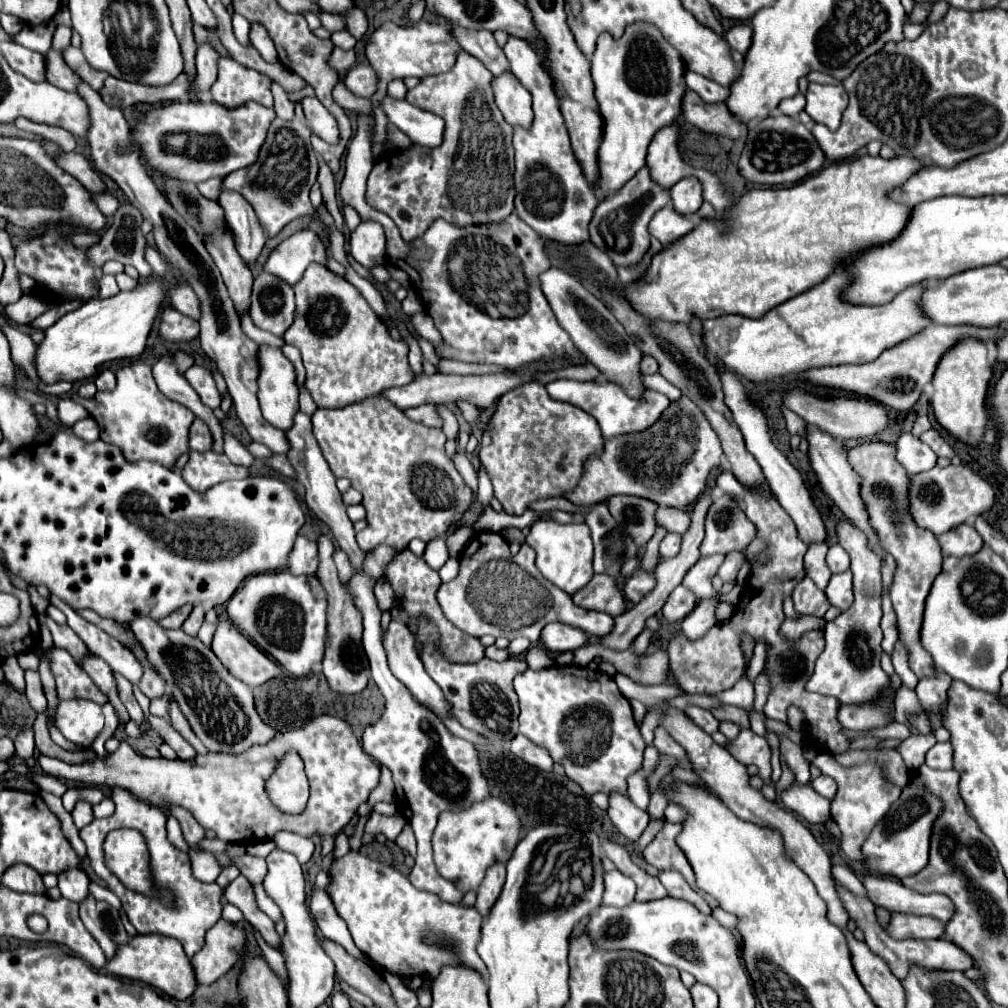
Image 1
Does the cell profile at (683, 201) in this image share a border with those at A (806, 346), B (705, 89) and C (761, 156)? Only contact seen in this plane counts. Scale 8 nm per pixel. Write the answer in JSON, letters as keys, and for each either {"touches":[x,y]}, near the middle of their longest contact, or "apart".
{"A":"apart","B":"apart","C":"apart"}

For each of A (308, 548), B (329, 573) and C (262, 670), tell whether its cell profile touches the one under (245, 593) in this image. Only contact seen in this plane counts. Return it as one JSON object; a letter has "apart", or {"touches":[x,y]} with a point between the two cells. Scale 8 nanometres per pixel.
{"A":{"touches":[298,574]},"B":{"touches":[327,615]},"C":{"touches":[255,644]}}

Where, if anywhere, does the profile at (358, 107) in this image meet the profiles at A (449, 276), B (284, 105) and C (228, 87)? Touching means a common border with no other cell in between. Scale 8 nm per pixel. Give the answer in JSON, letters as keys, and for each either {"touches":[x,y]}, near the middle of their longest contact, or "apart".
{"A":{"touches":[366,116]},"B":"apart","C":"apart"}

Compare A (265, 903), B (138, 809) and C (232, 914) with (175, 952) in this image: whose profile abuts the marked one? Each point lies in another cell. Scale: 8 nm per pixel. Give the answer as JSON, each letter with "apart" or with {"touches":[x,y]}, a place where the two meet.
{"A":"apart","B":{"touches":[168,936]},"C":"apart"}

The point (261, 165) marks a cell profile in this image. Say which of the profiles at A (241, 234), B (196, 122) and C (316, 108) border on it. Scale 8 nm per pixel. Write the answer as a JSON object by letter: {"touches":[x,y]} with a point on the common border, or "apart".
{"A":{"touches":[250,206]},"B":{"touches":[262,144]},"C":{"touches":[309,129]}}

